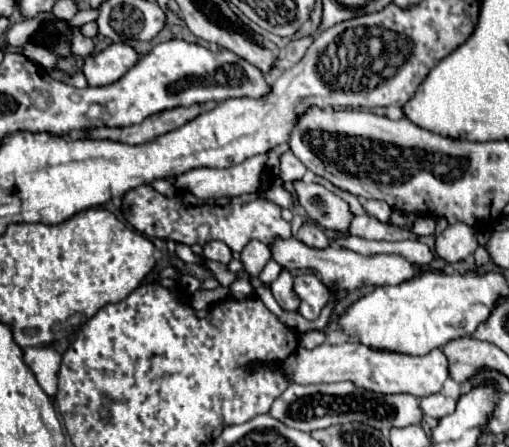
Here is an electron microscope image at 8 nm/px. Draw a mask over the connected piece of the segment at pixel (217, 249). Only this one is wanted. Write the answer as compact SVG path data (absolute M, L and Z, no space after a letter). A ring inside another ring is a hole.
M206 242L202 254L204 254L204 258L216 260L216 262L222 262L222 264L228 264L232 260L232 252L224 242Z

